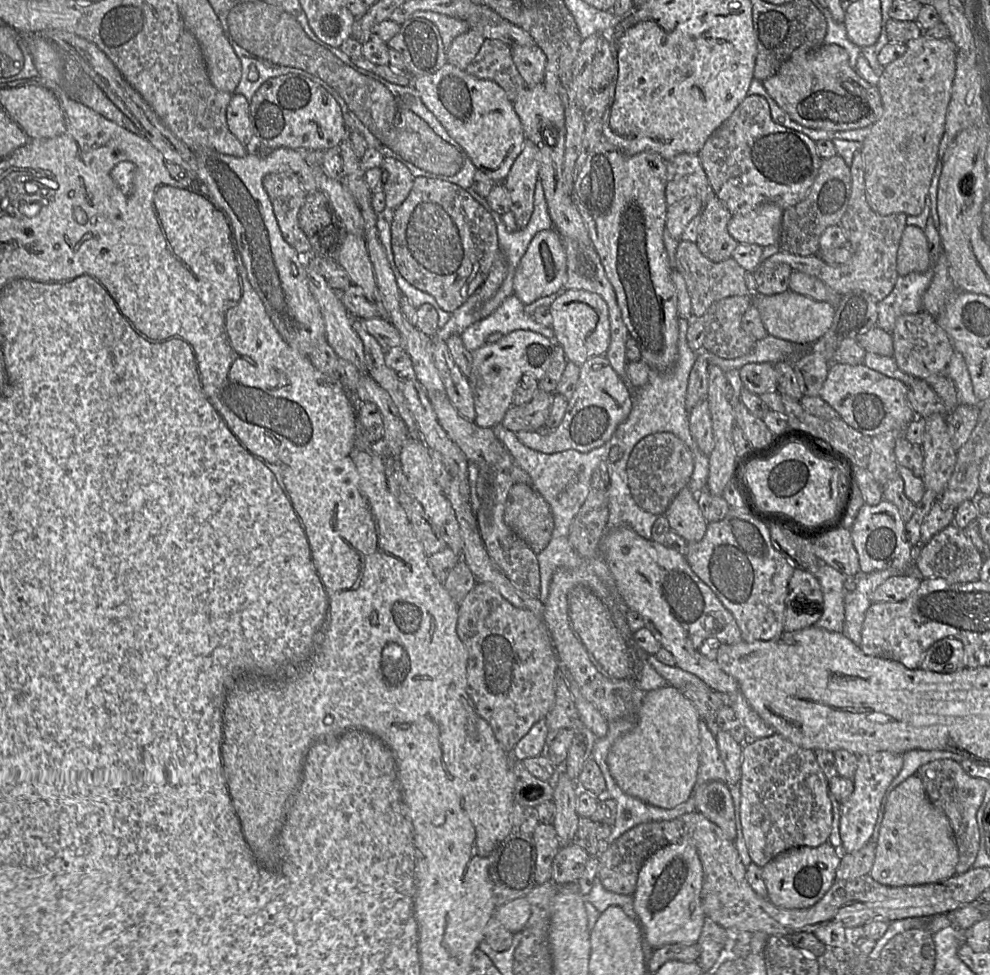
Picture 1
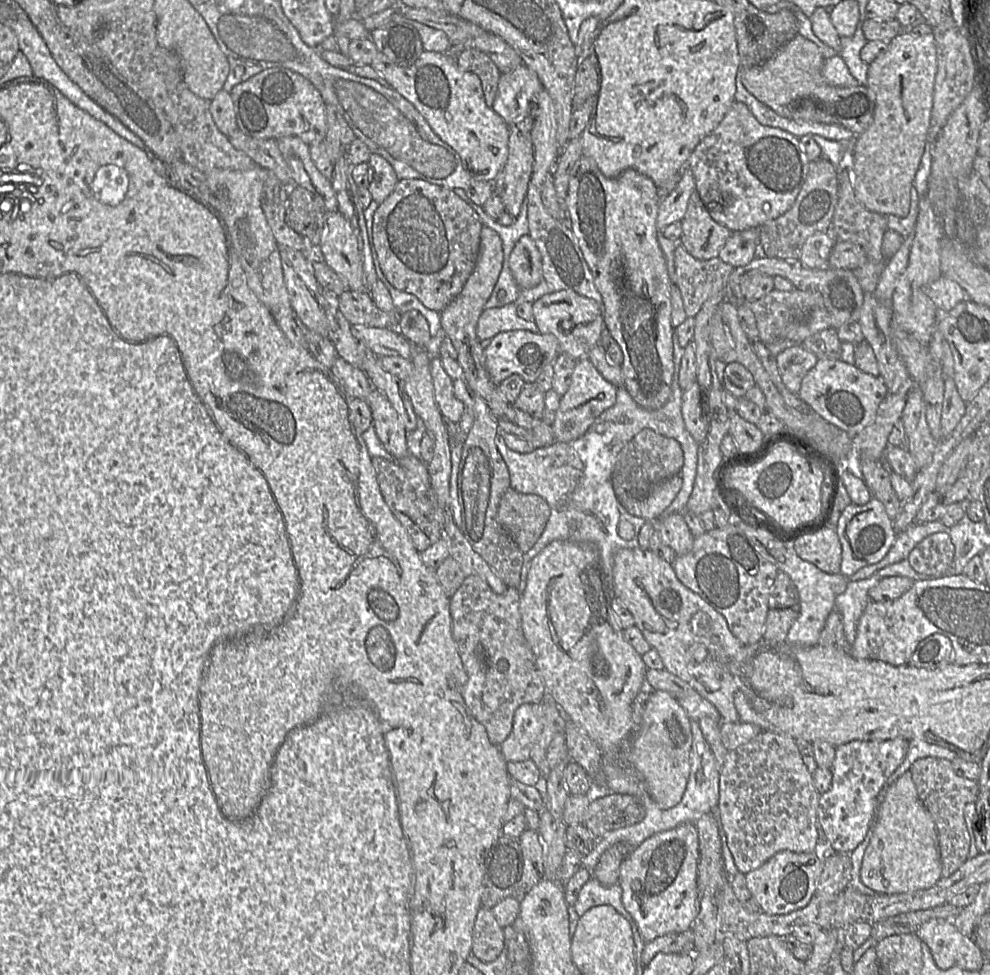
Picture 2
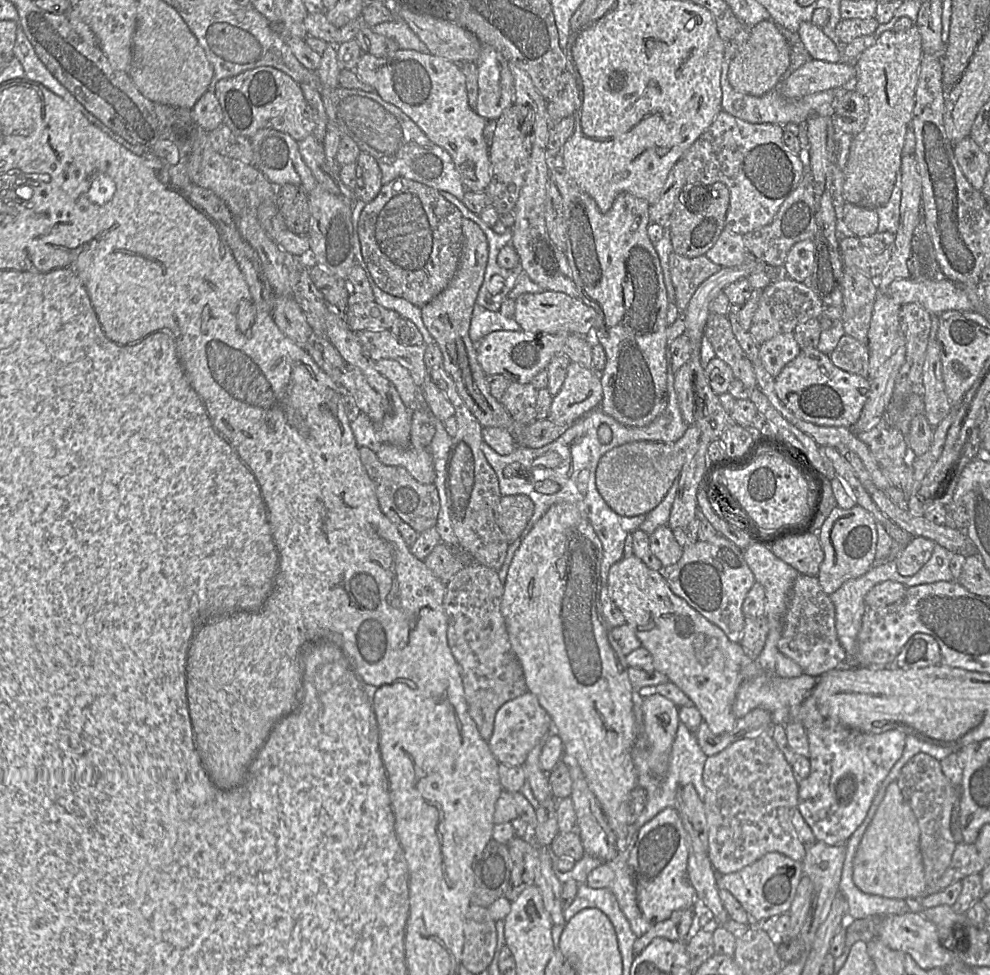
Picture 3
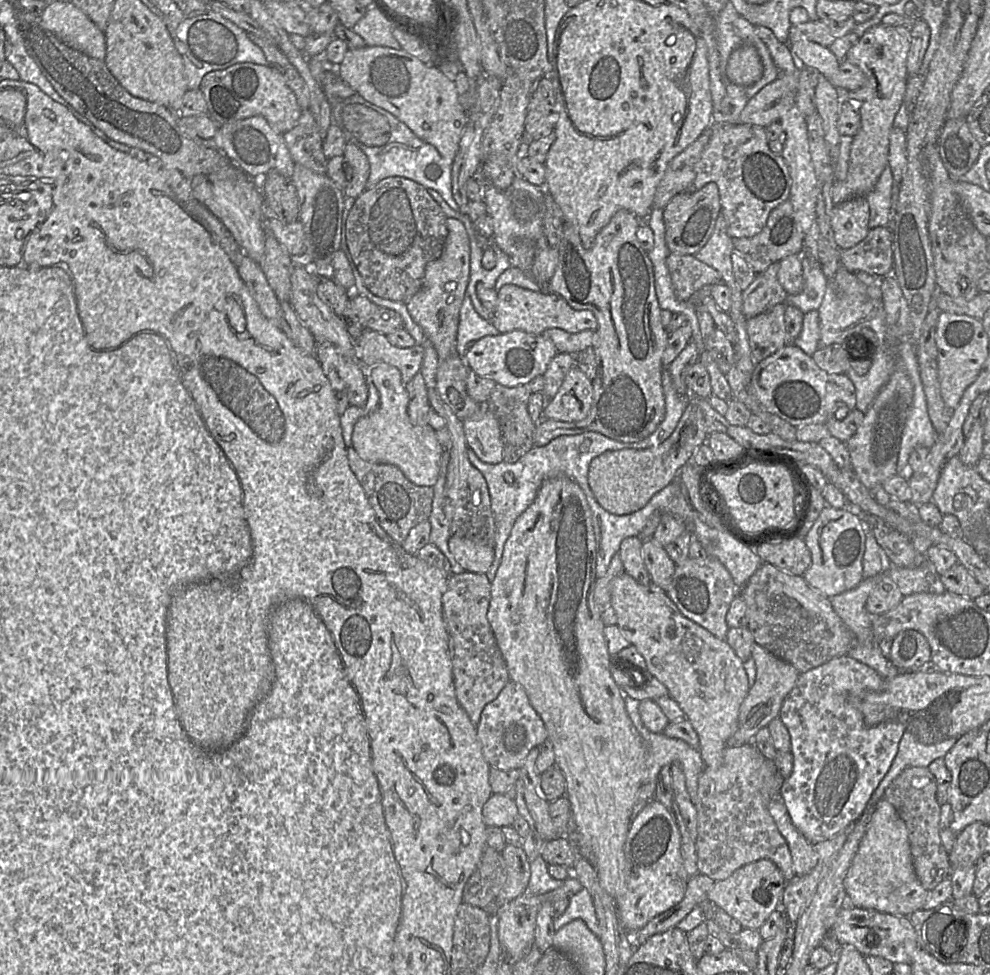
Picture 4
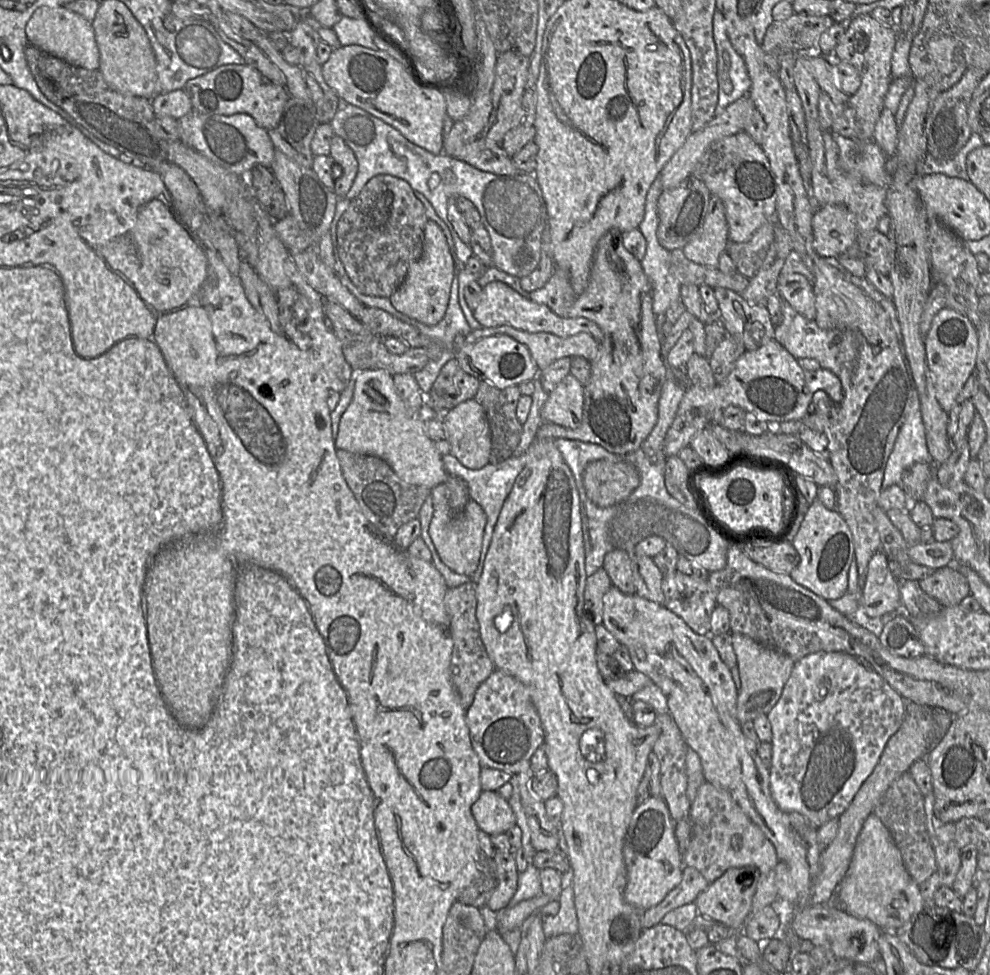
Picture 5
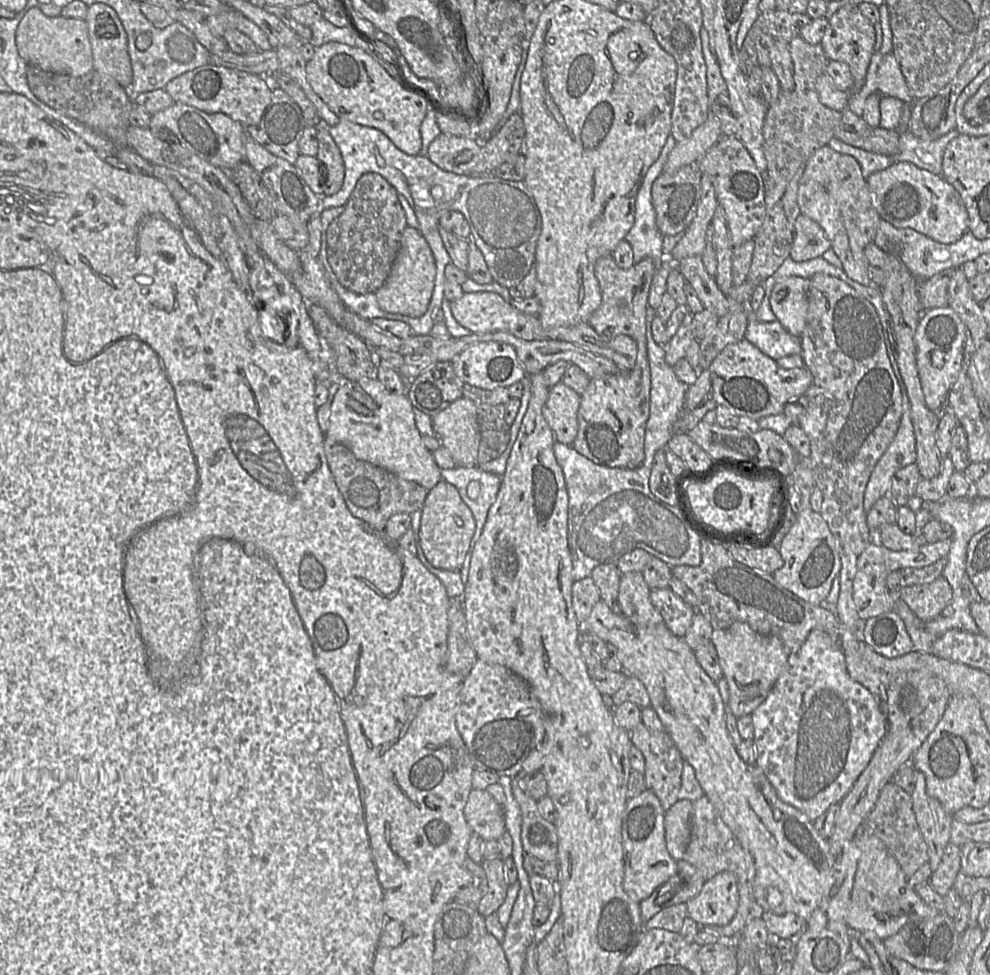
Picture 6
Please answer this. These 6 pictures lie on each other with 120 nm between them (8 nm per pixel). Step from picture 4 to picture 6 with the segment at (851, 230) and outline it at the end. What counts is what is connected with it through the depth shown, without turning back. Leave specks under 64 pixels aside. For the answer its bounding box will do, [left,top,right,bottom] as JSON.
[789,215,831,262]

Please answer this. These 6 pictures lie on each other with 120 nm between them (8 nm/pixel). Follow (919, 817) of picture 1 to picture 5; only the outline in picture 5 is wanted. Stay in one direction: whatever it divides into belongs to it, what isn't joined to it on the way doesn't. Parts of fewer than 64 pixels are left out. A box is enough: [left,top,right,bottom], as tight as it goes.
[837,812,928,931]

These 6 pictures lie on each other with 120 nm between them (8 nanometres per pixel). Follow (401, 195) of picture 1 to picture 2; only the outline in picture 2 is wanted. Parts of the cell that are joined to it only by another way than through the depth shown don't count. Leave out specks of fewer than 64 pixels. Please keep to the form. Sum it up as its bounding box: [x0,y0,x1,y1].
[367,154,399,203]

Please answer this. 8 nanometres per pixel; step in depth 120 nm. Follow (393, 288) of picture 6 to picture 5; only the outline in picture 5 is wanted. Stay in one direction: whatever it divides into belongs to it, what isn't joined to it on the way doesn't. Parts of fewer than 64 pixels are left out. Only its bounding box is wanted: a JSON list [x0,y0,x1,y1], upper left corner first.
[389,220,455,326]

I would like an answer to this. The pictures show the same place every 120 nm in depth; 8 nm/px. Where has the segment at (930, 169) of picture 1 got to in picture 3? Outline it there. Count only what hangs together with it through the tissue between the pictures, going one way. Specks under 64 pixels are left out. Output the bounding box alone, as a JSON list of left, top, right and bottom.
[842,26,923,209]

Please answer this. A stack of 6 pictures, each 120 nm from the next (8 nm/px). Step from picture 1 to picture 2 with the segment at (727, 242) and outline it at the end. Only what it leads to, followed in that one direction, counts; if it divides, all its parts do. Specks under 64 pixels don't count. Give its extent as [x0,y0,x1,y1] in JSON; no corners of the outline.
[678,190,732,260]

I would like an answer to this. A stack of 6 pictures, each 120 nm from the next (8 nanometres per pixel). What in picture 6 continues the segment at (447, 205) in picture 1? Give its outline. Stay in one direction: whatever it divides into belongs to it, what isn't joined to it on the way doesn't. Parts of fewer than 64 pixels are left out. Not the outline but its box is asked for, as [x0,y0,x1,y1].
[325,173,406,294]

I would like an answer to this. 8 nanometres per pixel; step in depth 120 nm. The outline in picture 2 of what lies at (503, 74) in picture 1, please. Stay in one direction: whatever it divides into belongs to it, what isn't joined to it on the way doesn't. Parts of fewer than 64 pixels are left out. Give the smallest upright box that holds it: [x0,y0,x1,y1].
[453,48,502,107]

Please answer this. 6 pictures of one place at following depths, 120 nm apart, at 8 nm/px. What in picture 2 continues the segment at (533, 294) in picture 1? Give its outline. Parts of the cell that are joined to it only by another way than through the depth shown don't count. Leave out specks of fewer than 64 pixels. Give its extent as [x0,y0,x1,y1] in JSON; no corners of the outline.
[509,235,544,289]

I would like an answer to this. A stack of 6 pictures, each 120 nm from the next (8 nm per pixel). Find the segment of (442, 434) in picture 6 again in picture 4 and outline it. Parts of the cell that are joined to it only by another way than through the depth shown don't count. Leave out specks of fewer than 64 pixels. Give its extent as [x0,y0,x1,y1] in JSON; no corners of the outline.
[463,406,503,464]

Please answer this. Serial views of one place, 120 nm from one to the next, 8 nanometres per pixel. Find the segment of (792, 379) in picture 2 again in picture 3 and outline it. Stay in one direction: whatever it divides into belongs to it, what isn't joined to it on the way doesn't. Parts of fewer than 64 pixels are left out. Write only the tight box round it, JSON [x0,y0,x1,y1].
[759,333,801,377]

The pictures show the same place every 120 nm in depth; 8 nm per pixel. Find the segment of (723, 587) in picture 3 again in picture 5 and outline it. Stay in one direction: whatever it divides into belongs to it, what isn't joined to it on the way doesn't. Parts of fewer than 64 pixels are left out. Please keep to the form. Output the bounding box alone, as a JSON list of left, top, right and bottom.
[662,571,717,635]

